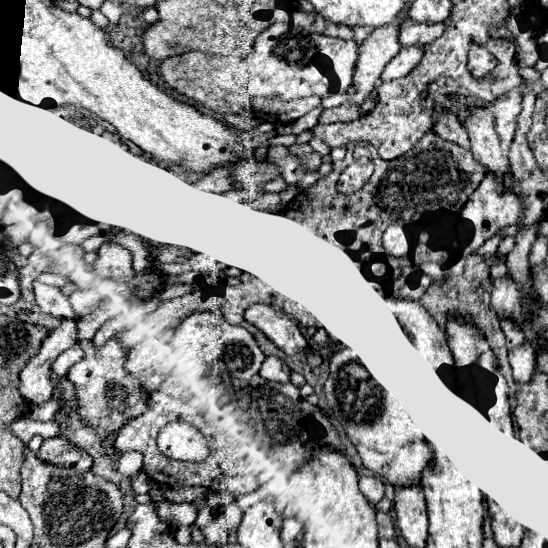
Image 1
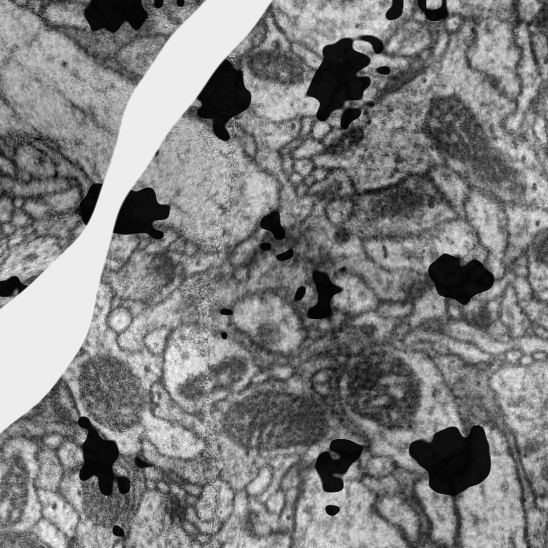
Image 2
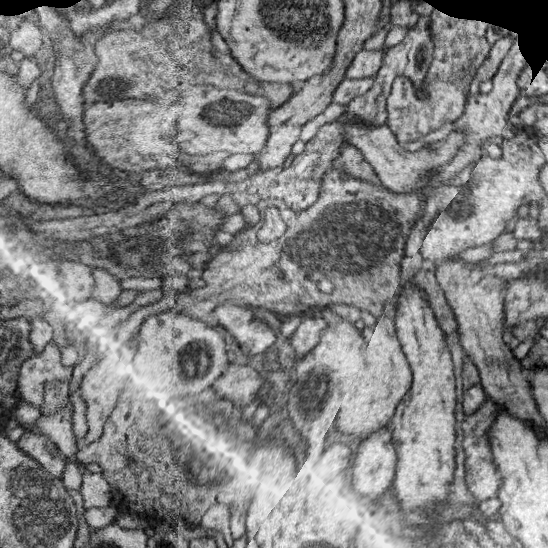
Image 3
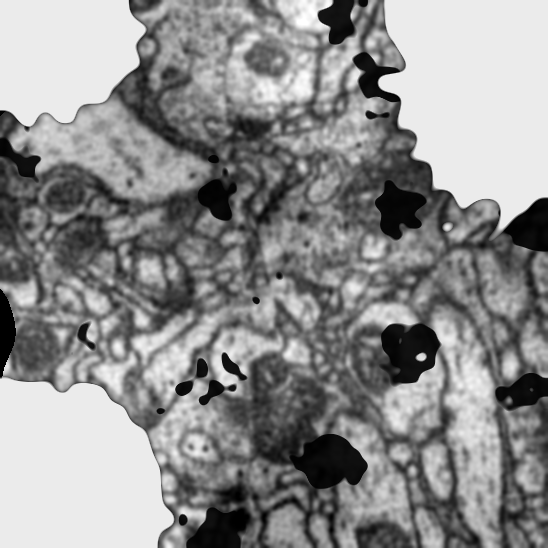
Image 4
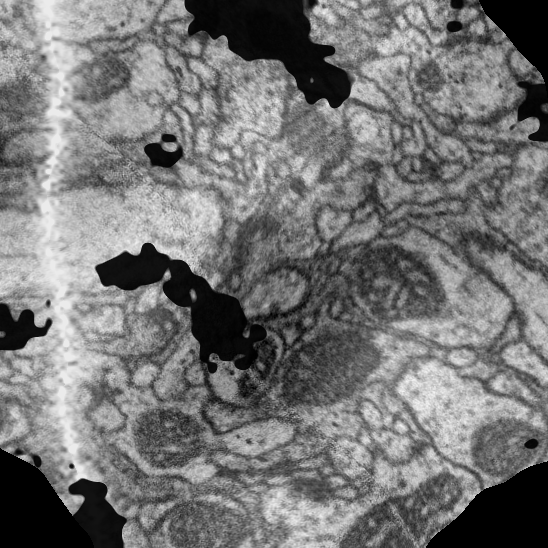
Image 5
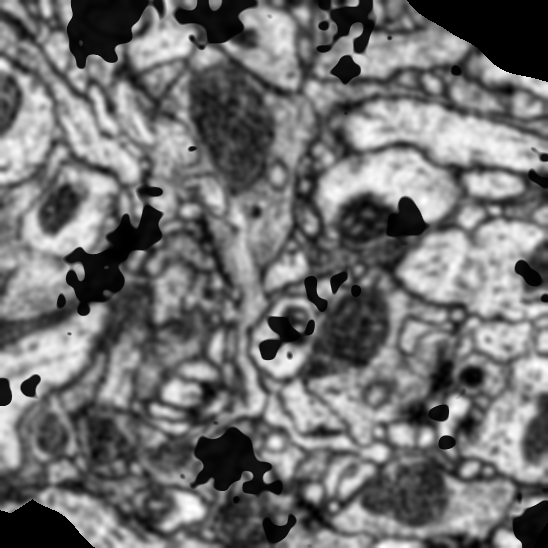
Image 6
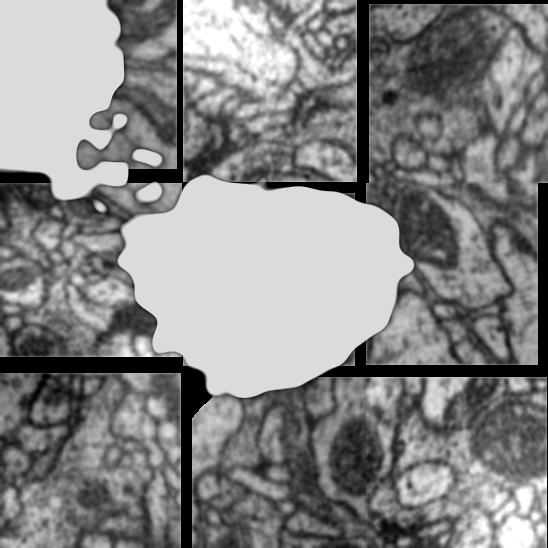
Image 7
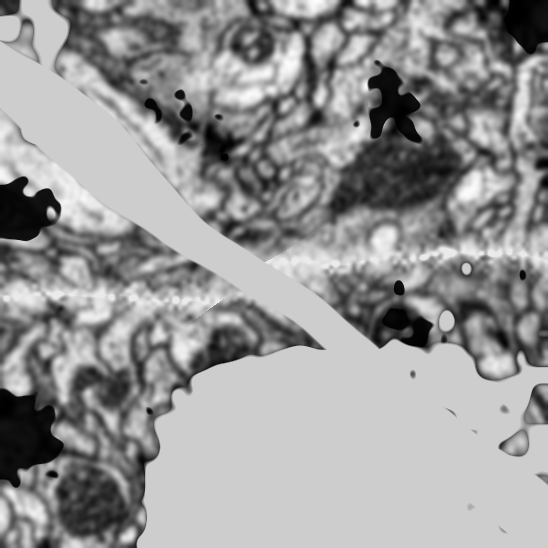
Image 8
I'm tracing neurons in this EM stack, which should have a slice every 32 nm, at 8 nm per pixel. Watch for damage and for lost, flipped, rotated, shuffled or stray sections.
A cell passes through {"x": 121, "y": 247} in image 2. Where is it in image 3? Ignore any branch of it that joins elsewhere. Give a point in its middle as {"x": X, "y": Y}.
{"x": 78, "y": 275}

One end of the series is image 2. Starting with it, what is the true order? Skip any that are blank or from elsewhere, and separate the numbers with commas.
2, 5, 7, 8, 1, 4, 6, 3

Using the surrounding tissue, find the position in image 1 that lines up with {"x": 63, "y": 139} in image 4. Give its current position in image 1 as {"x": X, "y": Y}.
{"x": 67, "y": 82}

